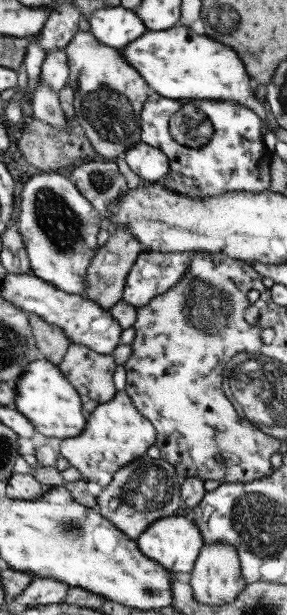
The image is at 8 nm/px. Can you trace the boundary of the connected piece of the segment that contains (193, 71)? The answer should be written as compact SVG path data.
M178 22L168 30L144 31L142 36L118 49L117 53L144 79L150 91L162 98L234 101L258 115L261 123L266 117L263 107L250 89L250 77L244 71L240 59L236 59L234 51L212 41L210 37L191 33L188 27L182 27Z

